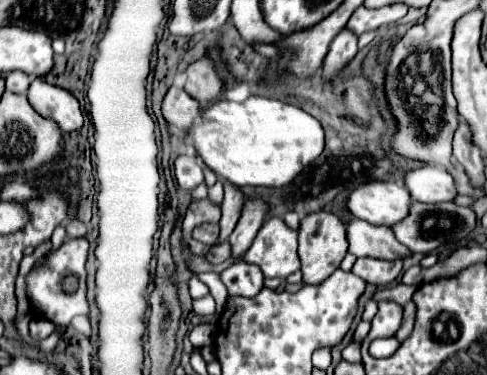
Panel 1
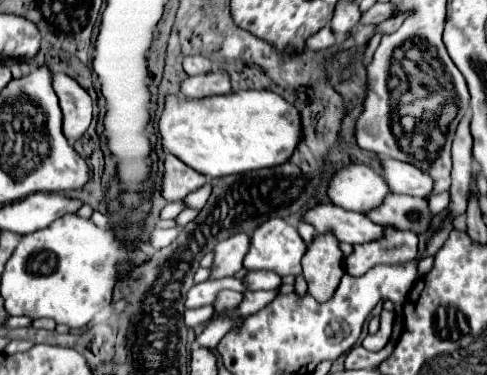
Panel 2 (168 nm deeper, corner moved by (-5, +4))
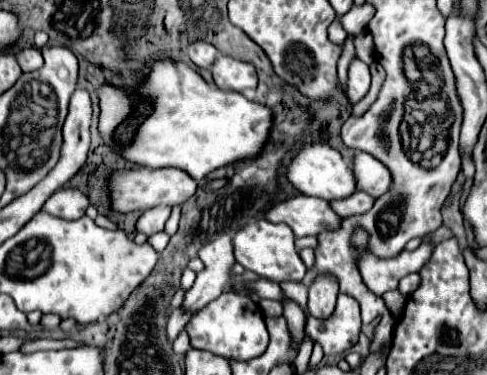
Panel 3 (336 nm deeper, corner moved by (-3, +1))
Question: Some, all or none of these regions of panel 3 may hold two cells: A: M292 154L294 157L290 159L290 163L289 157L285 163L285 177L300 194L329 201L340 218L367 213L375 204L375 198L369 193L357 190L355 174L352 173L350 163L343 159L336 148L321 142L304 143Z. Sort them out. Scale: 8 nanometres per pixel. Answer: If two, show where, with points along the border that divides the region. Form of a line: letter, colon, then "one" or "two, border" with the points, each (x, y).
A: two, border (357, 191), (342, 199), (329, 201)

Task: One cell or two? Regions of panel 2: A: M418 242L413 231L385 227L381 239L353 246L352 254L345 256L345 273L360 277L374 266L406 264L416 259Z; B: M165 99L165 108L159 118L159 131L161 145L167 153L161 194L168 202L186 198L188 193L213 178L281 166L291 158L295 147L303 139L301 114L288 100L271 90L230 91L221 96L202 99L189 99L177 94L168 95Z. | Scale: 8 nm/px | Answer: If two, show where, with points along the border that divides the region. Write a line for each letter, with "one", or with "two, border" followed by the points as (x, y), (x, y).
A: one
B: two, border (167, 153), (172, 153), (208, 179)

